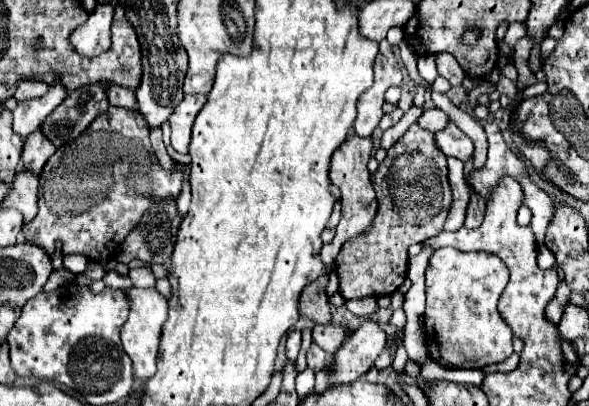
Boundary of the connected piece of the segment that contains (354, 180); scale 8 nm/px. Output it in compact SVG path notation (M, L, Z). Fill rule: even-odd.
M349 135L349 139L333 153L331 157L331 165L329 165L329 181L333 185L339 187L341 191L341 205L343 205L343 213L341 213L341 221L337 225L337 235L329 245L323 245L321 249L321 259L325 265L329 265L331 269L335 267L335 257L339 253L339 249L343 247L345 241L365 235L375 219L377 213L377 197L369 179L369 171L367 171L367 161L371 155L371 137L369 139L361 139L359 135Z

